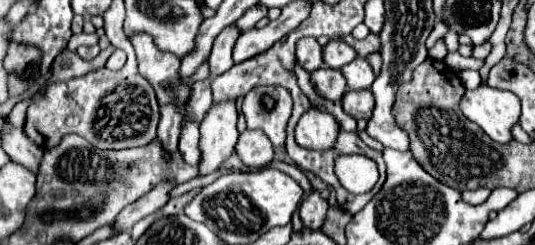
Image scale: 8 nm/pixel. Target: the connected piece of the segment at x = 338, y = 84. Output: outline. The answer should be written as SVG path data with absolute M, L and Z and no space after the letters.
M319 68L311 74L311 84L315 92L331 102L341 102L345 94L345 78L339 74L339 70L333 68Z

